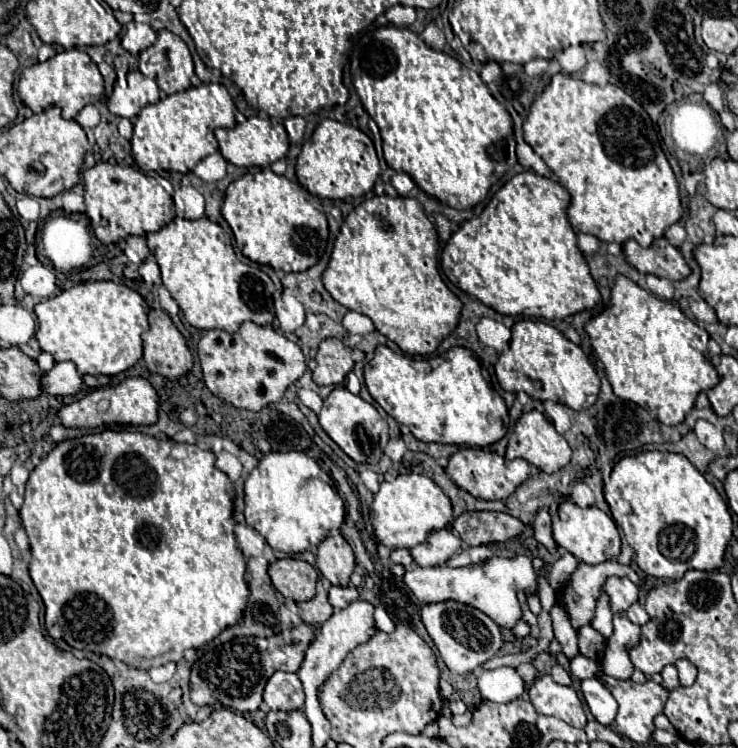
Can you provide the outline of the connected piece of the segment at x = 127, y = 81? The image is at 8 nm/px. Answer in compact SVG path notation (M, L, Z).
M140 72L124 74L124 80L116 80L114 94L108 100L108 110L120 118L134 120L146 104L154 104L160 98L160 90L154 80Z

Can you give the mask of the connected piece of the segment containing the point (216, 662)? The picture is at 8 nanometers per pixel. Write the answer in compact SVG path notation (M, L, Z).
M302 622L300 626L286 628L270 638L232 638L230 642L216 646L214 650L202 654L190 672L190 698L196 706L214 706L222 704L226 708L238 712L254 712L260 706L262 690L266 686L266 678L274 674L274 670L298 672L304 660L304 654L312 640L316 638L318 628Z

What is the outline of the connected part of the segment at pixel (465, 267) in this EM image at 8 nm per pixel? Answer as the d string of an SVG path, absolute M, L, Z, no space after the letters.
M530 170L516 174L490 198L480 216L464 222L452 234L440 258L444 274L460 290L476 296L486 306L508 316L564 320L566 316L594 308L600 302L600 292L590 276L584 254L576 246L576 232L566 216L568 204L570 194L560 182L538 176Z

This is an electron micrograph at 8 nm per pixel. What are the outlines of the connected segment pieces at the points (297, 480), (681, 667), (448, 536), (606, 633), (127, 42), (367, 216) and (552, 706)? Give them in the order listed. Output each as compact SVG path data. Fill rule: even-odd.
M304 452L266 454L246 478L244 494L246 524L260 532L274 550L286 554L318 546L332 528L340 528L344 522L344 501L332 486L332 478Z
M678 660L676 668L678 668L678 674L680 674L680 684L692 686L694 678L696 678L696 666L690 660Z
M442 528L432 532L426 542L410 548L410 554L414 562L420 566L440 566L460 550L462 550L462 540L452 530Z
M606 592L600 594L598 602L596 602L596 612L592 618L592 628L596 628L604 638L610 638L612 634L612 610L610 610L610 598Z
M130 22L126 26L126 34L122 36L122 48L128 50L130 54L140 54L154 42L156 42L156 32L150 28L150 24Z
M372 196L356 206L344 220L324 272L324 286L348 310L368 316L376 330L396 342L410 356L428 356L456 328L462 302L450 292L438 272L438 234L416 198Z
M550 674L536 680L528 688L528 696L538 714L562 718L566 724L574 728L586 726L586 714L576 690L556 684Z

